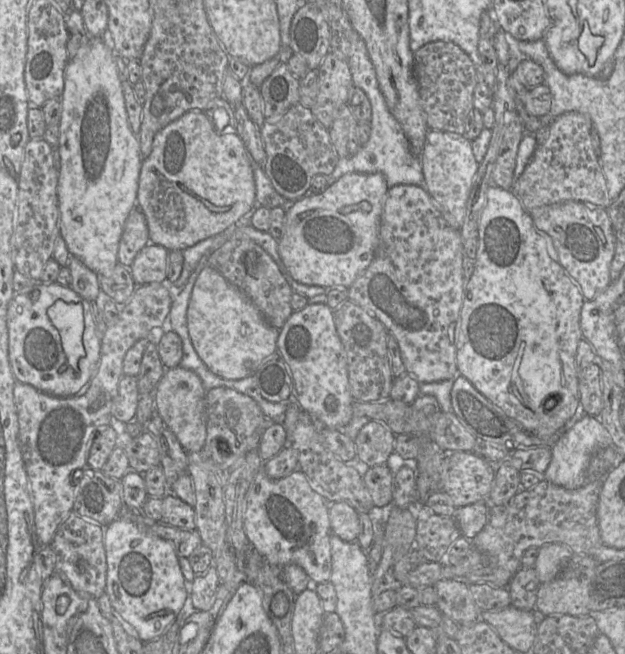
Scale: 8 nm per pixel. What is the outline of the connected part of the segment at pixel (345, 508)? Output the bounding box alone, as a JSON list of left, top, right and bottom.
[329,502,360,542]

